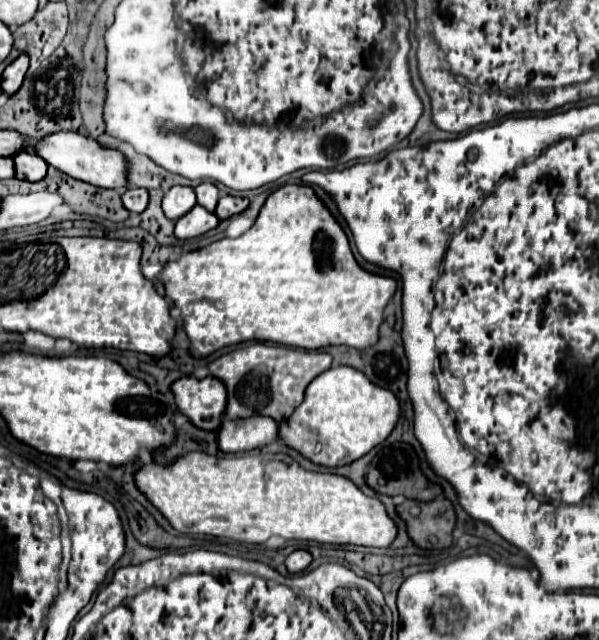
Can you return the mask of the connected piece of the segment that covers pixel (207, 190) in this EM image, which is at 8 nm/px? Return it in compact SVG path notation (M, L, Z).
M200 183L196 189L196 197L198 197L198 203L202 205L202 207L206 207L210 213L214 213L214 209L216 209L216 203L218 203L218 187L214 185L214 183Z

